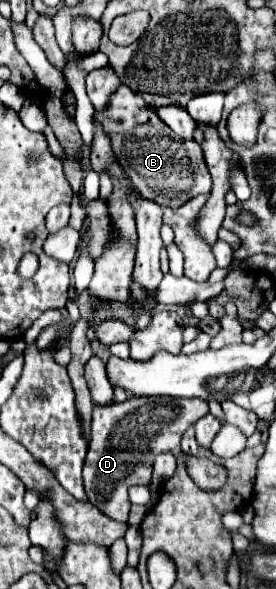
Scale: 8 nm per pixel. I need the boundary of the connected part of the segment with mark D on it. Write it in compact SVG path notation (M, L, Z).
M137 396L127 402L113 402L109 406L93 408L91 444L83 466L83 486L87 500L97 506L107 518L127 522L129 498L127 490L135 484L151 482L153 456L171 452L175 458L181 456L179 442L185 428L193 426L199 418L209 414L207 400L201 398L171 398L171 396Z

